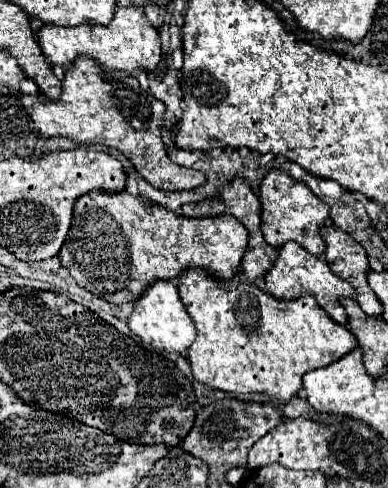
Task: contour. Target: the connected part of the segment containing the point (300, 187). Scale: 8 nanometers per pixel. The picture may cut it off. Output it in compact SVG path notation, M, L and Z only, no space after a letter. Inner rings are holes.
M272 169L262 179L258 197L262 203L262 233L268 245L282 247L288 241L296 241L314 255L324 253L324 239L320 237L320 227L328 219L328 205L318 199L306 183L292 179L284 169Z

